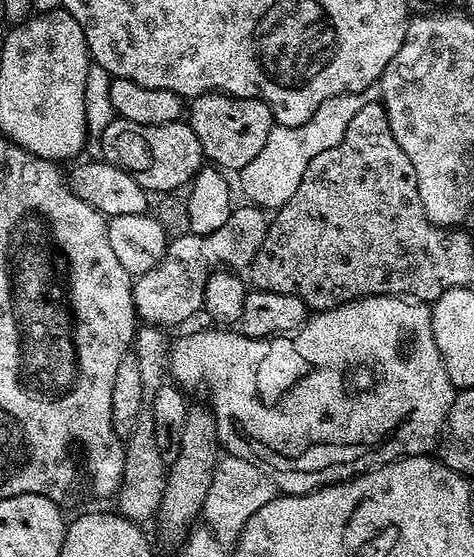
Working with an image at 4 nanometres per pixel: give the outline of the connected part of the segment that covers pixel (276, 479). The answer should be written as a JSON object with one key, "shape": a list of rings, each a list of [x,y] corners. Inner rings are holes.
{"shape":[[[364,296],[341,304],[339,308],[328,308],[311,315],[297,332],[272,336],[257,340],[242,335],[241,331],[225,332],[222,326],[211,326],[203,332],[190,332],[169,345],[168,376],[177,387],[183,390],[203,388],[210,395],[209,411],[213,412],[218,431],[218,443],[231,456],[238,456],[254,463],[260,471],[274,482],[283,493],[299,496],[305,492],[315,492],[328,484],[340,480],[350,480],[362,472],[390,464],[403,456],[424,456],[433,453],[439,447],[440,437],[446,427],[446,415],[454,404],[456,389],[448,378],[448,370],[442,361],[436,338],[432,334],[431,305],[413,298],[401,296]]]}

